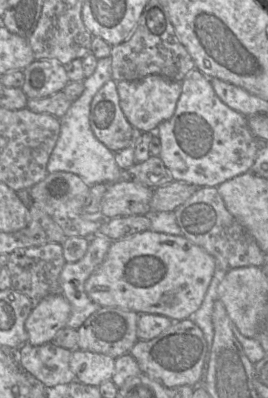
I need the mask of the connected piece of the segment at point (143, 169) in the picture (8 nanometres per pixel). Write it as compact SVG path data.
M150 155L147 160L141 163L135 163L131 167L122 170L121 179L141 183L153 189L174 181L161 158L153 155Z

